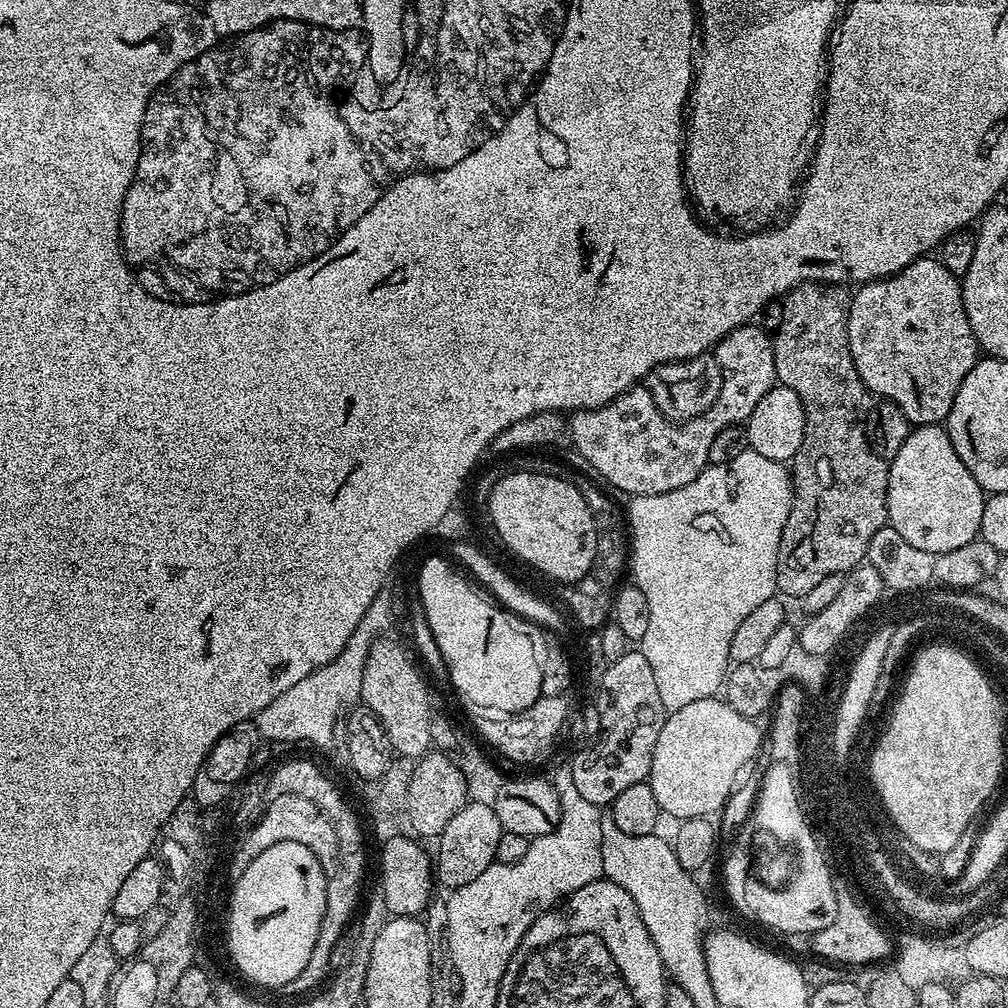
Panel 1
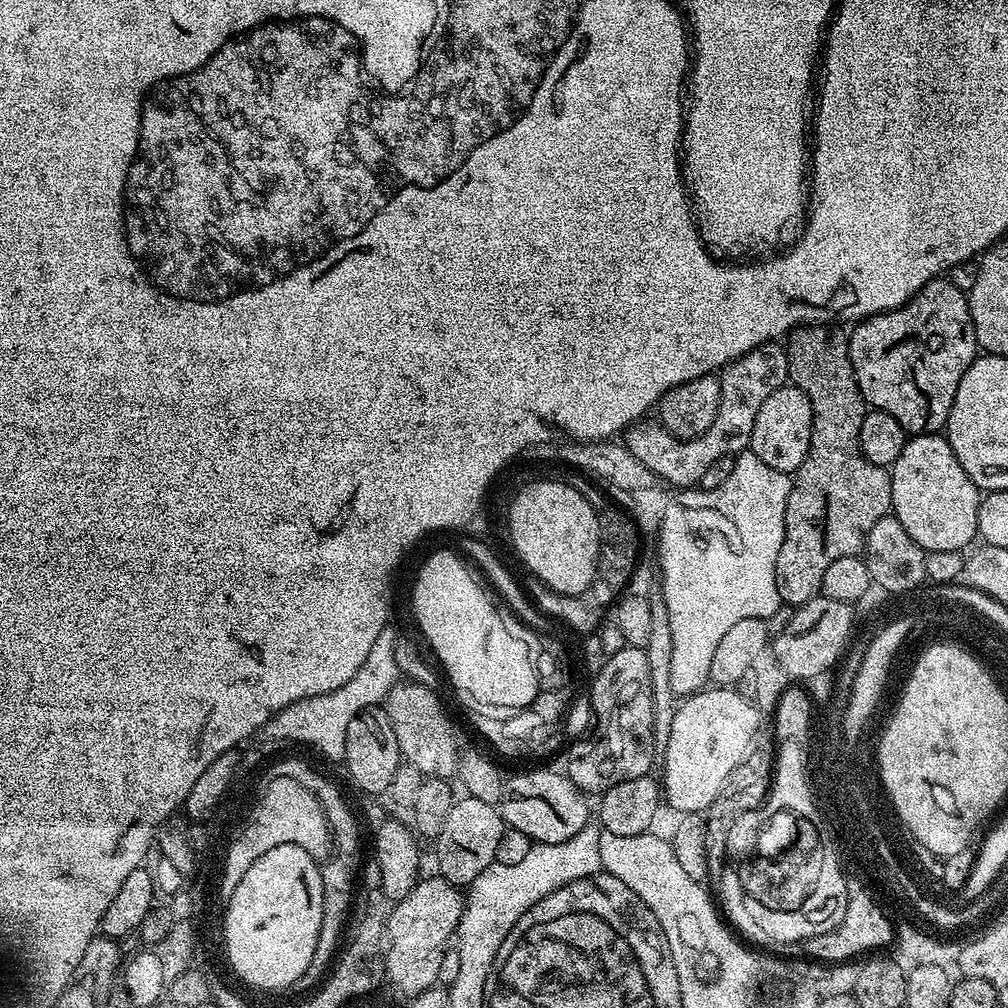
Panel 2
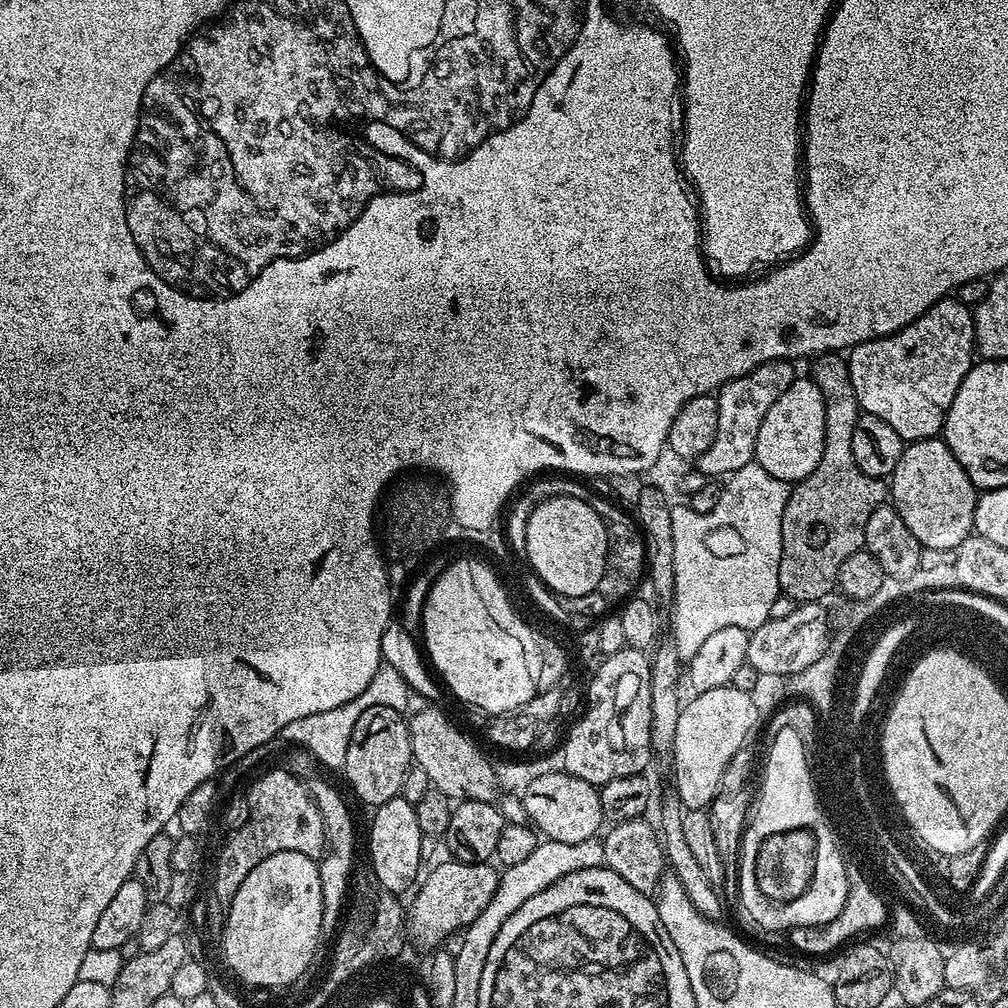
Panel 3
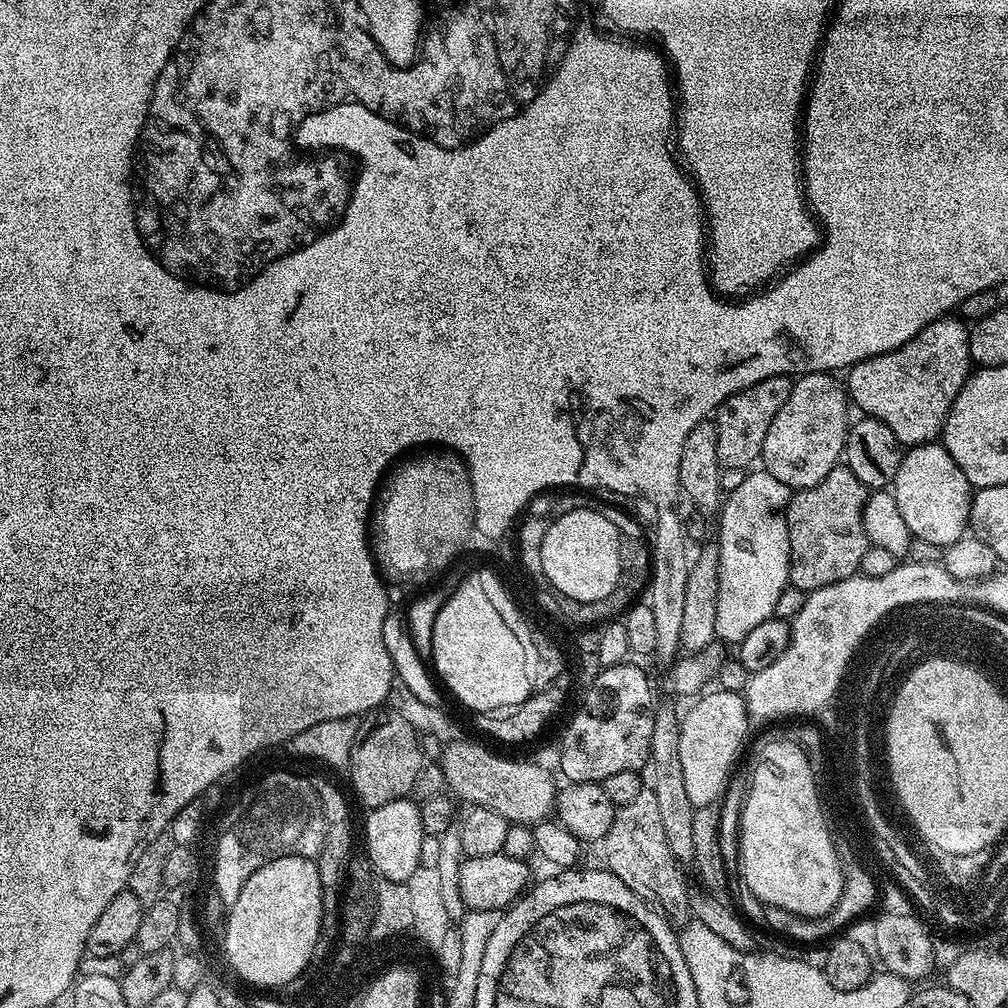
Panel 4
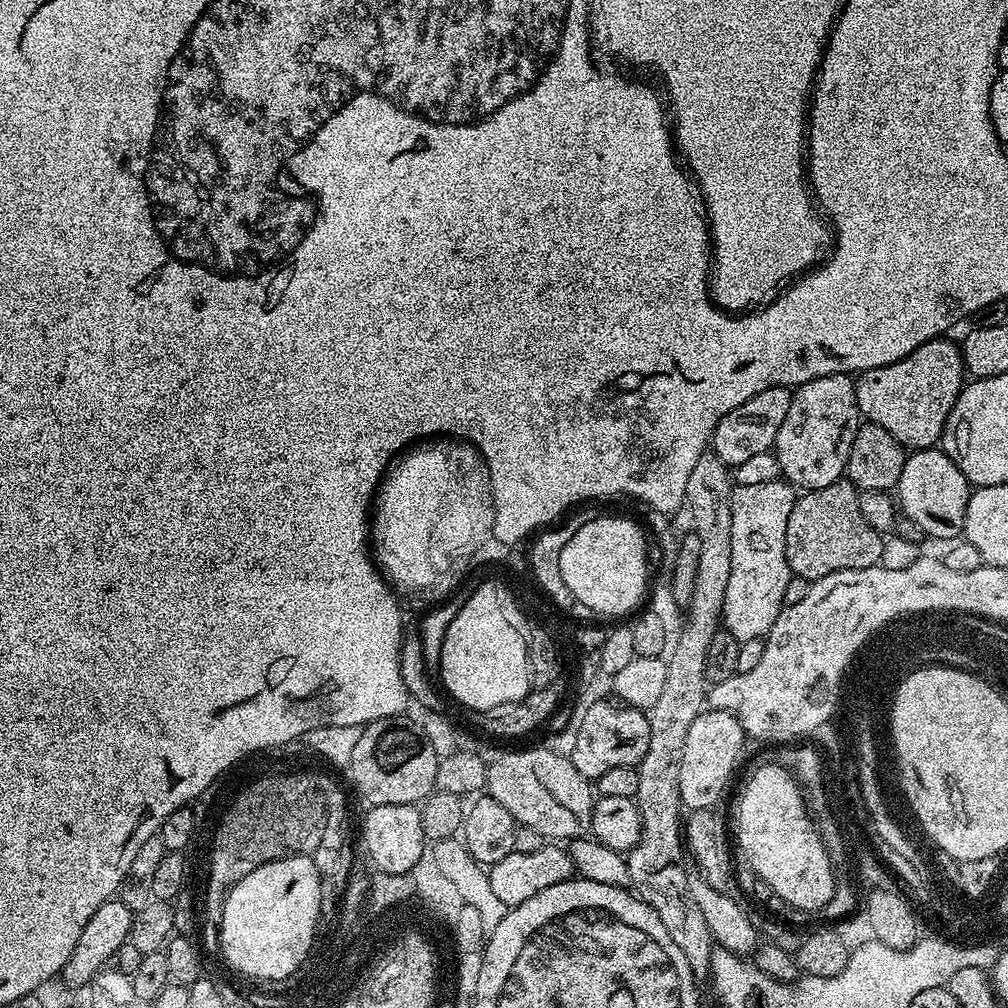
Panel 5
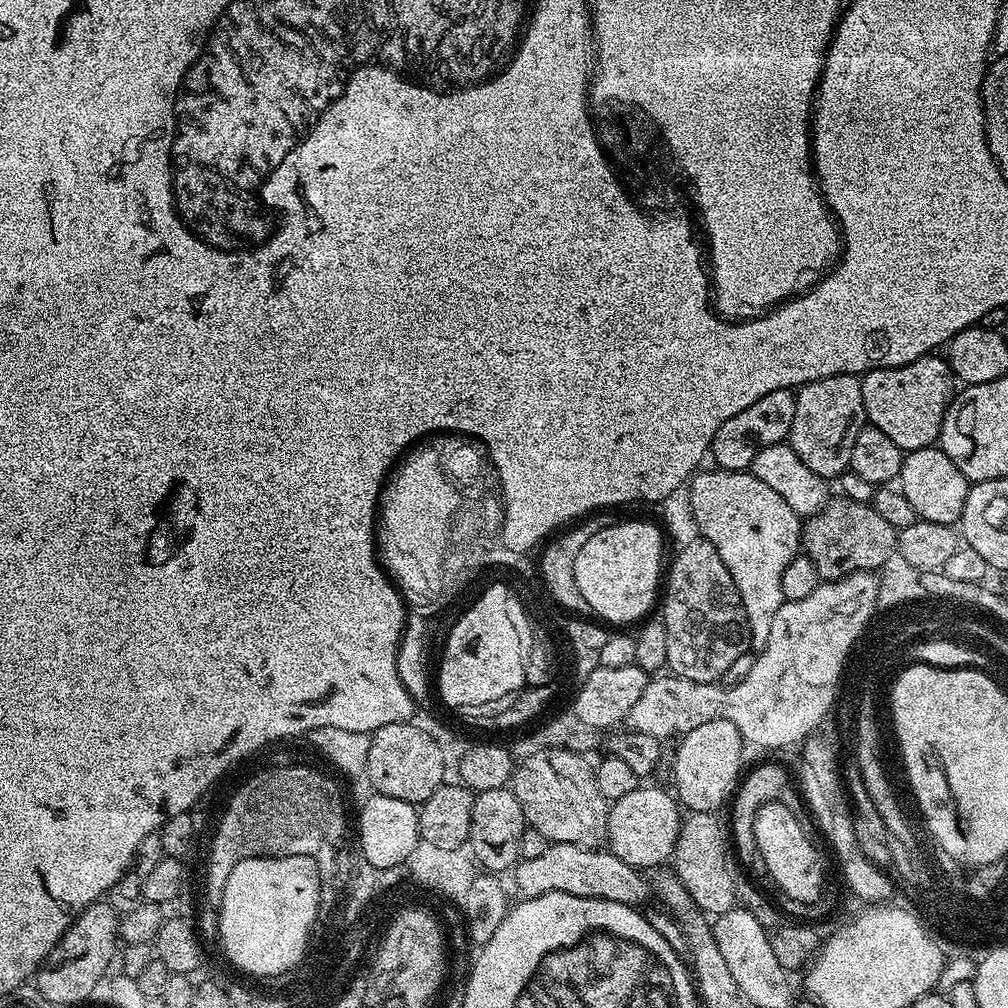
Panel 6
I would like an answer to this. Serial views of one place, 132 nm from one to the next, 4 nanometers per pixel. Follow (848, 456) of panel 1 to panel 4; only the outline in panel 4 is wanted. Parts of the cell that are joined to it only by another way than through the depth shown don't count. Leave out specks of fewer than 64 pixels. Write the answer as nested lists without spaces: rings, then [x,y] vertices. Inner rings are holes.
[[[847,466],[830,470],[818,486],[793,491],[786,513],[790,538],[788,583],[791,587],[809,594],[860,572],[862,556],[870,547],[862,526],[869,491]]]

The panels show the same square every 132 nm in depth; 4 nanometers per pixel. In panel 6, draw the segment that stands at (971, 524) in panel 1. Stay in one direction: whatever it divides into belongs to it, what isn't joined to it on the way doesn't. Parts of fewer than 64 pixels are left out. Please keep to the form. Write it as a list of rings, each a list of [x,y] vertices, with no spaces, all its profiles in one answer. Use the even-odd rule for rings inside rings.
[[[939,446],[914,450],[905,455],[898,477],[898,491],[904,495],[906,502],[910,502],[910,506],[914,506],[919,519],[959,525],[969,490],[969,480],[964,477],[962,470],[958,470],[958,466],[954,466],[954,462],[950,462],[950,458]]]

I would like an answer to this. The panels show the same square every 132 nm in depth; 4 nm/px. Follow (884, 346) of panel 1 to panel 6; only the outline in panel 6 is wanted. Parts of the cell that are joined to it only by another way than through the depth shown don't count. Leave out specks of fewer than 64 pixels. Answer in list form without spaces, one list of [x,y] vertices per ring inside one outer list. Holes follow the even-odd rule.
[[[940,354],[919,356],[914,362],[903,364],[897,368],[875,368],[863,373],[860,382],[867,423],[871,427],[882,430],[882,434],[886,434],[886,438],[890,438],[890,442],[894,442],[894,446],[898,446],[905,454],[914,450],[931,448],[939,441],[944,416],[948,413],[948,405],[954,399],[952,368],[943,355],[936,355]]]

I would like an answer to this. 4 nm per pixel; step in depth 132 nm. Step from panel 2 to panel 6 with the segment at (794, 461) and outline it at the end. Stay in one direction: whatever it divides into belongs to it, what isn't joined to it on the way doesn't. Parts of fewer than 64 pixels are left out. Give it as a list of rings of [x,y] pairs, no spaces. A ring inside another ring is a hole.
[[[856,374],[831,376],[800,385],[796,392],[794,422],[786,443],[814,474],[825,478],[838,478],[849,471],[850,450],[854,450],[854,438],[866,427],[862,402],[861,377]]]

